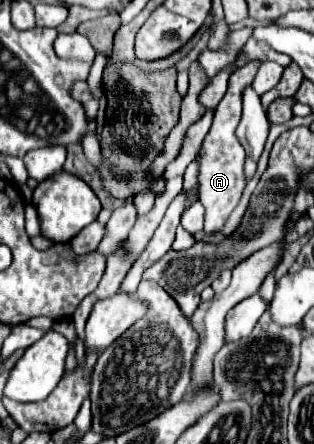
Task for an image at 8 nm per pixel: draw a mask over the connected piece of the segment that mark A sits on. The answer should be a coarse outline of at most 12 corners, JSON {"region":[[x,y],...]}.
{"region":[[261,61],[229,77],[201,145],[199,201],[205,233],[217,233],[237,207],[245,149],[235,129],[241,91]]}

